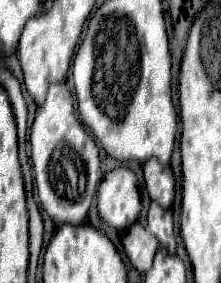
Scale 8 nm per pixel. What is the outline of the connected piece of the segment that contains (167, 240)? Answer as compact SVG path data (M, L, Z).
M152 201L148 211L148 229L160 241L170 255L176 255L176 237L174 237L174 221L168 209L162 209L156 201Z

